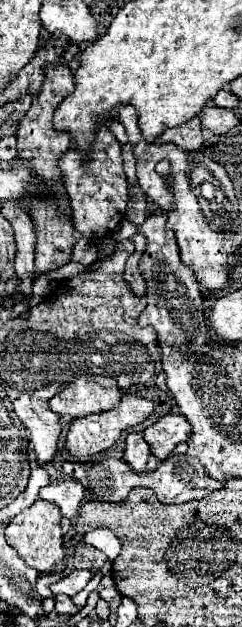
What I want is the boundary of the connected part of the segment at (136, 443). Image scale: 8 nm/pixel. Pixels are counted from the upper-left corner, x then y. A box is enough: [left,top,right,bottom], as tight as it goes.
[123,432,149,472]

